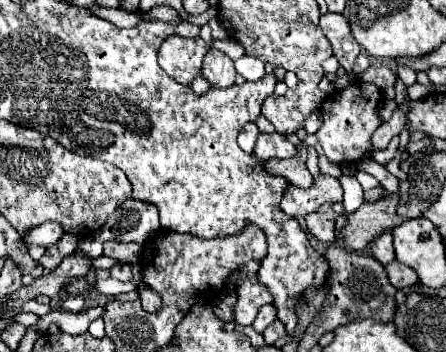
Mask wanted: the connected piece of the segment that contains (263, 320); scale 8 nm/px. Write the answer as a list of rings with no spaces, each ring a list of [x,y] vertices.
[[[268,303],[268,305],[264,305],[264,307],[258,311],[258,317],[256,317],[256,321],[254,321],[252,327],[254,327],[258,333],[262,333],[274,319],[276,319],[276,307],[274,307],[274,303]]]

